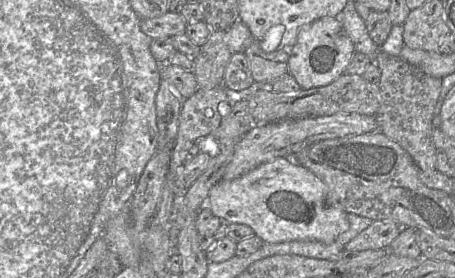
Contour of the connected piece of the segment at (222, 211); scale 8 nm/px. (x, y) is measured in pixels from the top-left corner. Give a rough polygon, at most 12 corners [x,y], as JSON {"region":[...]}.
{"region":[[285,157],[221,180],[206,206],[264,243],[333,242],[347,212]]}

